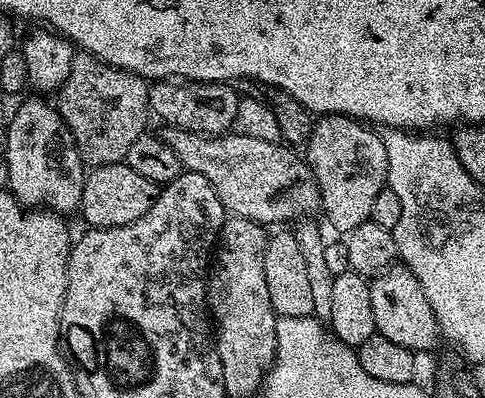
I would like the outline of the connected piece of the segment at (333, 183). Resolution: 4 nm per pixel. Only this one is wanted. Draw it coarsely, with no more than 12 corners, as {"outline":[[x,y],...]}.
{"outline":[[320,115],[305,159],[339,234],[387,183],[378,131]]}

